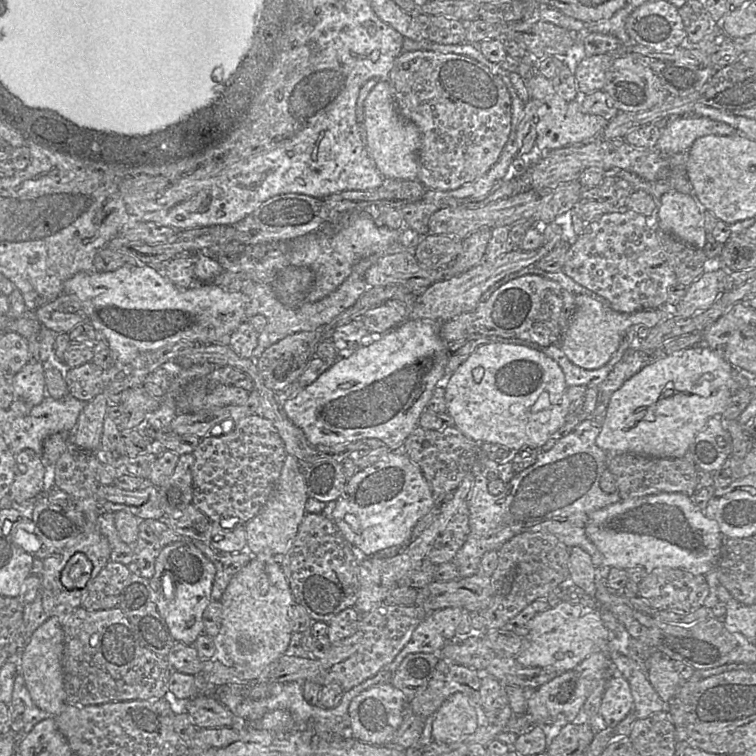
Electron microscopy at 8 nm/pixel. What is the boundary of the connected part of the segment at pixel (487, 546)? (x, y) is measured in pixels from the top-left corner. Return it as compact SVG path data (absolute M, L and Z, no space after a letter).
M629 347L598 386L596 407L592 414L571 433L558 440L552 449L538 453L536 462L506 483L501 494L494 496L488 491L487 474L491 466L485 466L476 476L467 502L470 532L451 561L458 568L459 578L477 574L484 553L499 550L509 539L524 532L553 534L568 548L579 546L586 551L591 556L596 571L604 566L602 554L586 535L586 525L594 511L622 499L617 491L607 494L600 488L601 475L607 466L607 453L597 446L596 438L602 429L613 393L648 364L649 355Z

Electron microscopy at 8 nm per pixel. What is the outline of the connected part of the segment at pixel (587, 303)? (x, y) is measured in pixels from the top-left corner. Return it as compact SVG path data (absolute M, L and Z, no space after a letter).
M576 295L575 310L558 345L573 364L586 370L599 369L612 358L631 326L643 324L651 329L671 315L672 310L663 307L622 313L604 306L589 295Z

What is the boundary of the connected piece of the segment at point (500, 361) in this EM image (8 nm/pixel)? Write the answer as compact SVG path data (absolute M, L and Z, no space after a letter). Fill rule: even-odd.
M500 342L487 343L479 346L450 377L443 381L445 381L446 413L453 418L455 428L457 428L466 437L479 444L499 444L507 447L514 453L524 450L527 447L530 449L541 449L548 439L565 424L569 415L567 391L570 386L566 383L563 370L555 360L548 357L543 352L526 346ZM478 367L482 367L484 369L484 376L480 381L476 381L473 375L473 370Z

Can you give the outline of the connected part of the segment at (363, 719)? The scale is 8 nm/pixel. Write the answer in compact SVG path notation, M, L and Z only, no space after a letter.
M378 684L357 695L350 703L349 735L364 743L385 746L391 744L406 713L406 696L391 684Z

